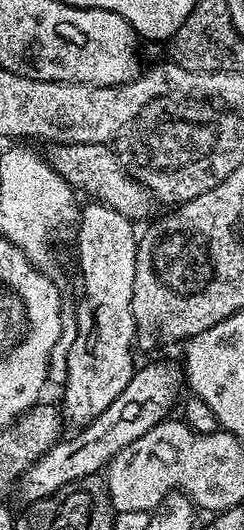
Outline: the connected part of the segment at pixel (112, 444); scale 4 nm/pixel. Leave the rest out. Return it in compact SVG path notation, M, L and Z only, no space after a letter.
M157 362L154 366L143 367L142 370L141 367L134 369L133 378L127 388L123 388L123 392L119 392L119 396L111 400L111 405L98 418L73 432L77 434L70 438L68 435L64 440L56 442L35 464L31 464L31 468L27 468L19 483L22 503L38 502L40 498L51 496L75 480L101 474L122 448L139 440L139 436L143 436L172 415L169 413L181 394L181 388L183 390L183 374L178 367L176 370L165 362Z

